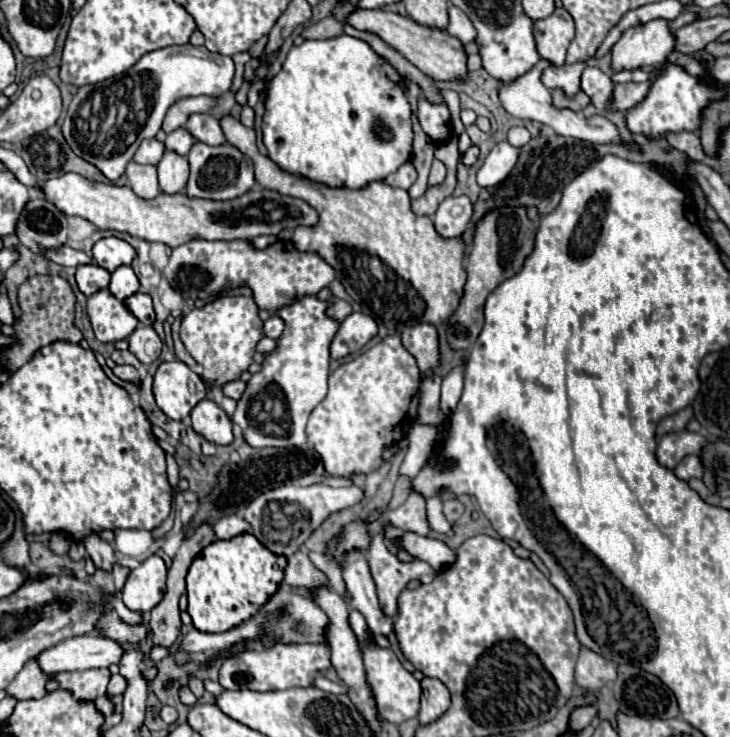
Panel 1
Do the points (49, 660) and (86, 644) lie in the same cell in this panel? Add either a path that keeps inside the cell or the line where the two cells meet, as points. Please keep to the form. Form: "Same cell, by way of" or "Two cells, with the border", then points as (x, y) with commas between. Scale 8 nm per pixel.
Same cell, by way of (67, 650)

